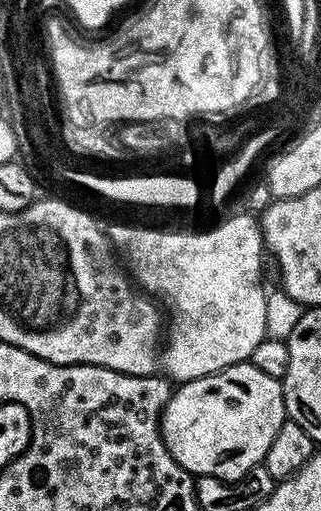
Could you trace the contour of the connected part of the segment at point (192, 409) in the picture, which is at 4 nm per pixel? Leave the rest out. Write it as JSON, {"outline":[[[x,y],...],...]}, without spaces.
{"outline":[[[254,363],[229,365],[218,373],[181,382],[175,389],[178,390],[164,401],[160,409],[162,438],[172,459],[198,477],[215,477],[227,482],[241,480],[254,467],[265,462],[268,447],[272,447],[272,439],[276,439],[276,431],[280,431],[288,419],[281,380]]]}

